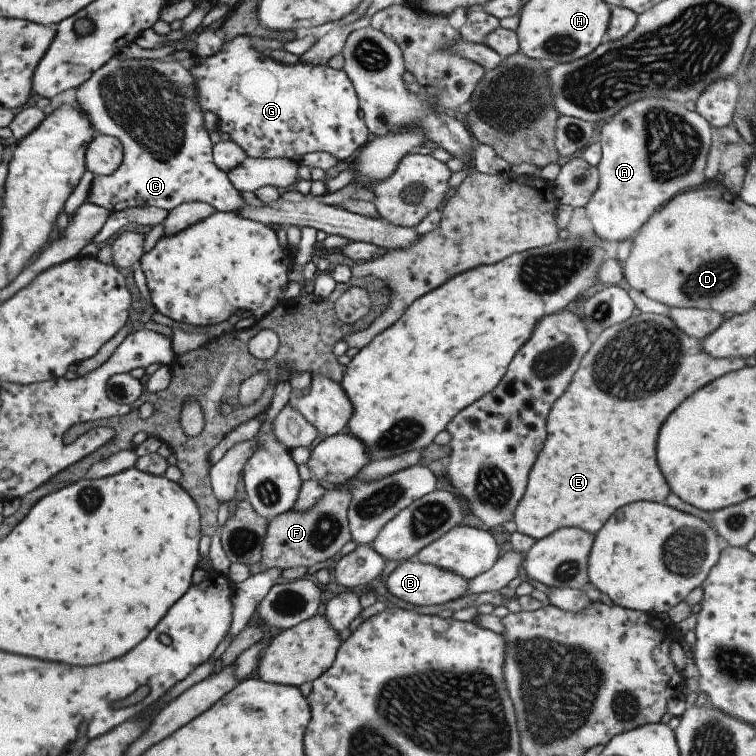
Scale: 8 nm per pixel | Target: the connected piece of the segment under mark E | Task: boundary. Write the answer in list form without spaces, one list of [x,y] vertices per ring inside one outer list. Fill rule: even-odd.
[[[640,313],[637,316],[631,315],[631,318],[627,318],[621,324],[614,324],[605,328],[591,343],[589,350],[581,357],[579,368],[575,370],[575,374],[571,377],[565,392],[551,405],[551,410],[549,410],[546,418],[545,442],[542,444],[541,452],[537,453],[537,458],[535,458],[531,470],[529,470],[523,496],[517,503],[517,508],[515,508],[511,518],[515,522],[516,531],[525,534],[525,536],[531,536],[533,540],[543,538],[554,530],[563,527],[581,528],[581,530],[591,532],[594,535],[609,516],[613,514],[613,510],[617,510],[617,508],[624,507],[626,504],[635,501],[663,502],[670,490],[664,476],[661,474],[661,470],[657,466],[657,460],[655,460],[655,441],[659,427],[663,424],[667,415],[673,412],[687,396],[721,375],[739,370],[745,365],[746,360],[743,358],[712,358],[707,356],[701,350],[701,342],[695,337],[683,334],[668,315]]]

